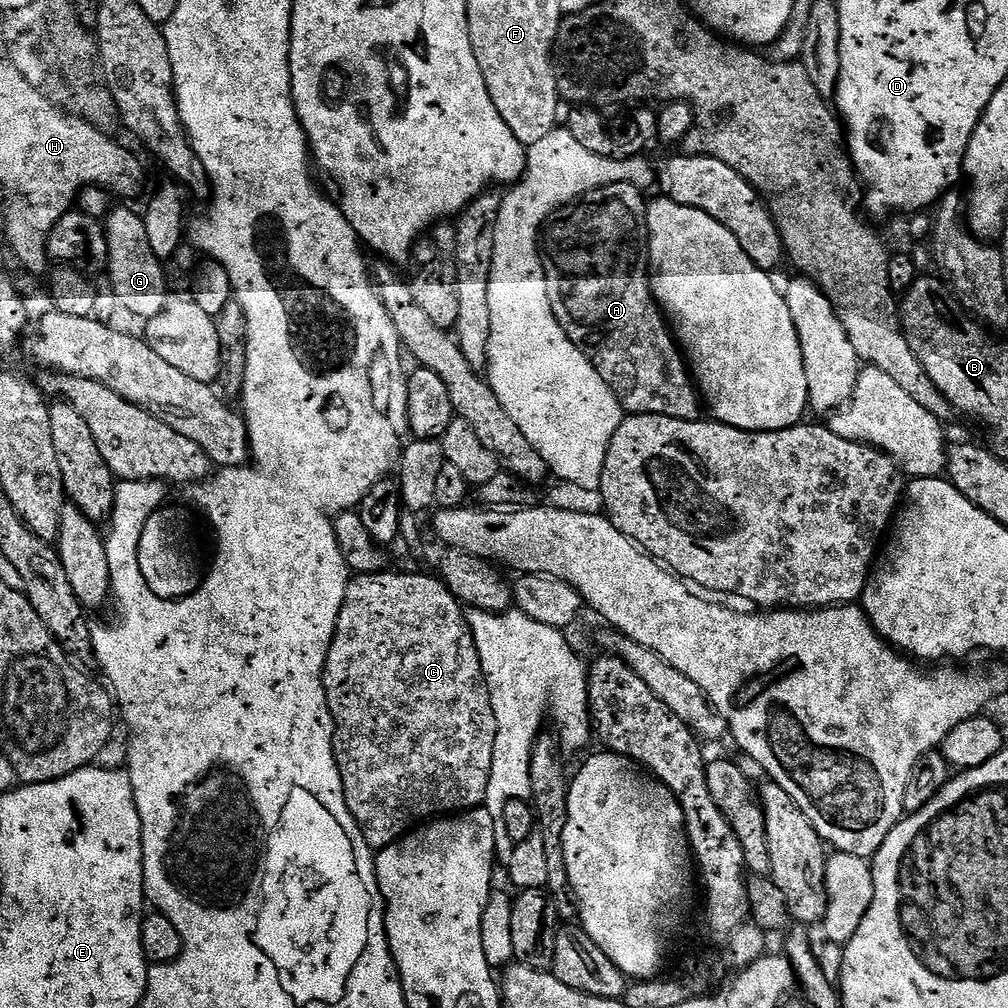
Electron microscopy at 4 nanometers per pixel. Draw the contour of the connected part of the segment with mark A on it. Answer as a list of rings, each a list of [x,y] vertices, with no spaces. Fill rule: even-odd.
[[[611,184],[595,188],[593,192],[587,192],[579,203],[567,204],[559,212],[553,212],[542,232],[546,294],[550,294],[554,318],[558,318],[570,342],[590,358],[606,386],[614,390],[625,413],[699,420],[702,416],[701,397],[685,357],[670,331],[669,321],[652,294],[648,204],[644,196],[645,193],[633,184]]]

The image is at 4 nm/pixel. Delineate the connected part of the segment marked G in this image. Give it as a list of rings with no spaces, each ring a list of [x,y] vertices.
[[[113,207],[106,217],[108,233],[108,267],[106,276],[112,279],[112,292],[132,316],[141,316],[144,322],[154,319],[168,305],[170,293],[164,281],[165,265],[150,250],[143,215],[132,208]]]

